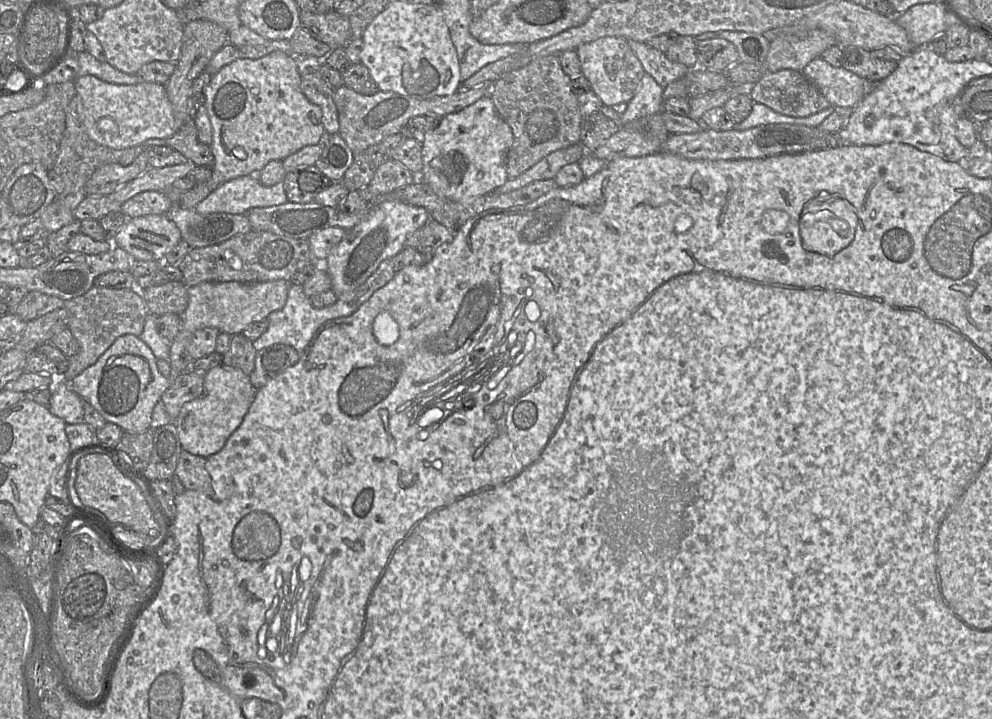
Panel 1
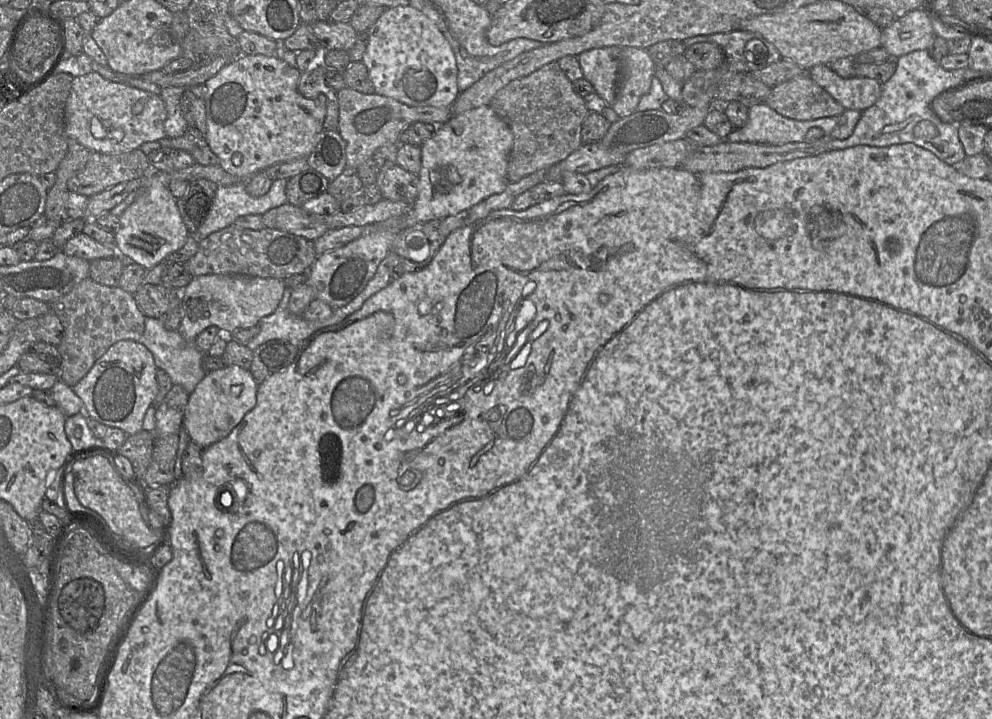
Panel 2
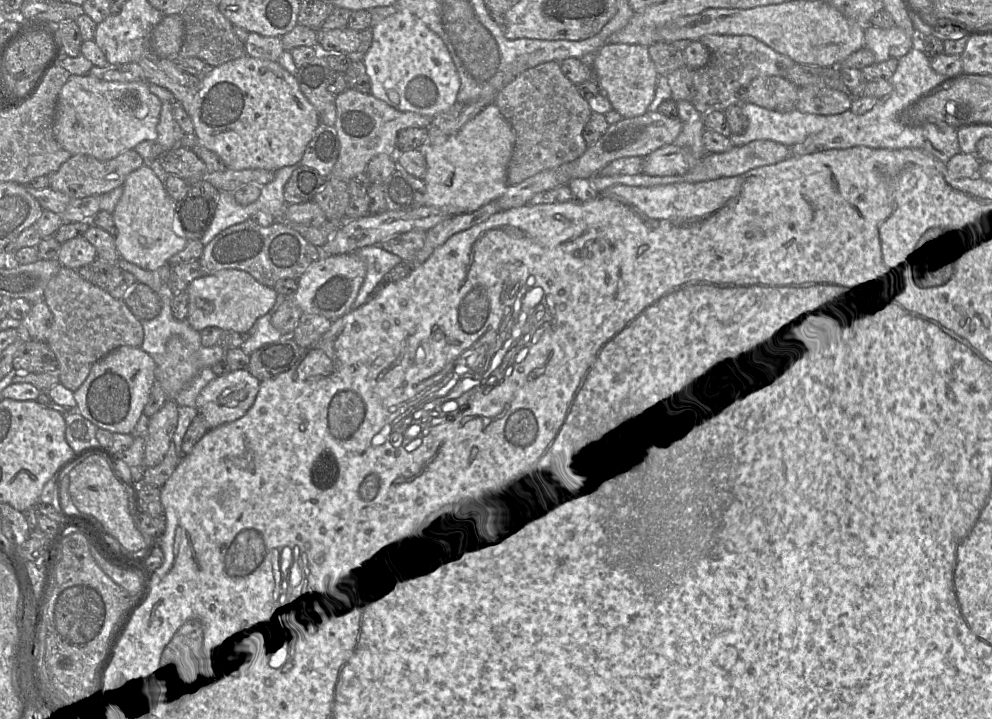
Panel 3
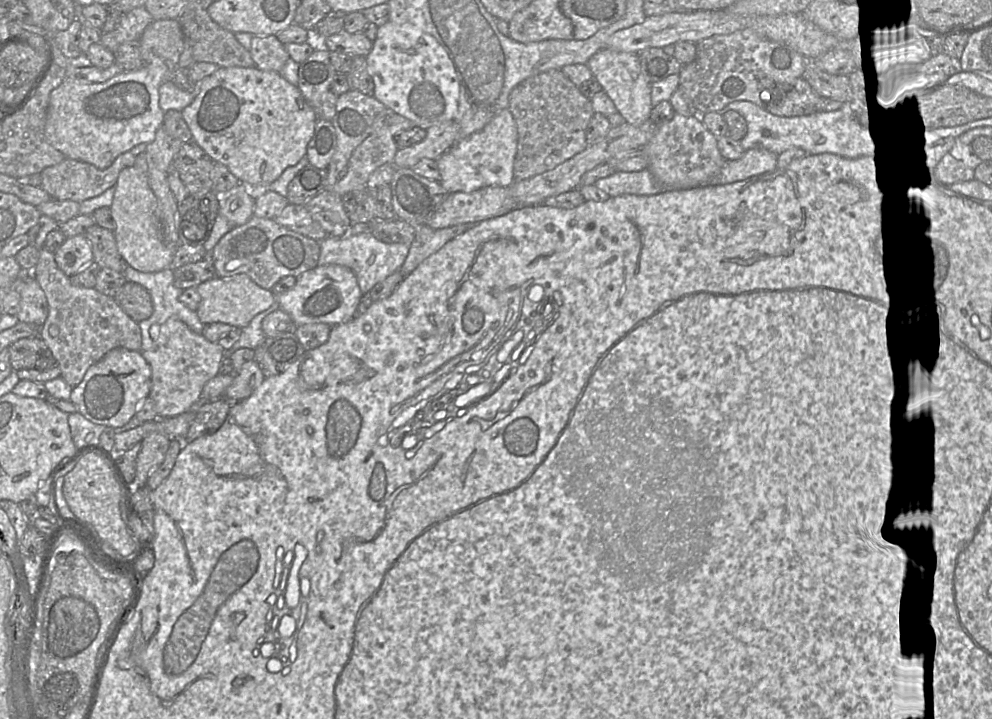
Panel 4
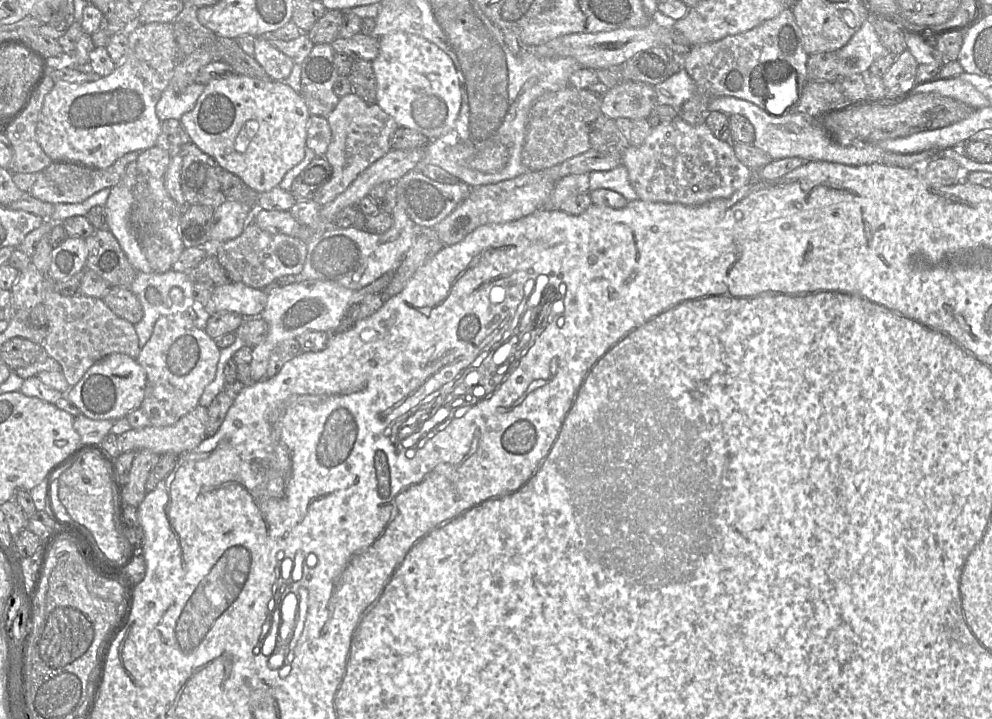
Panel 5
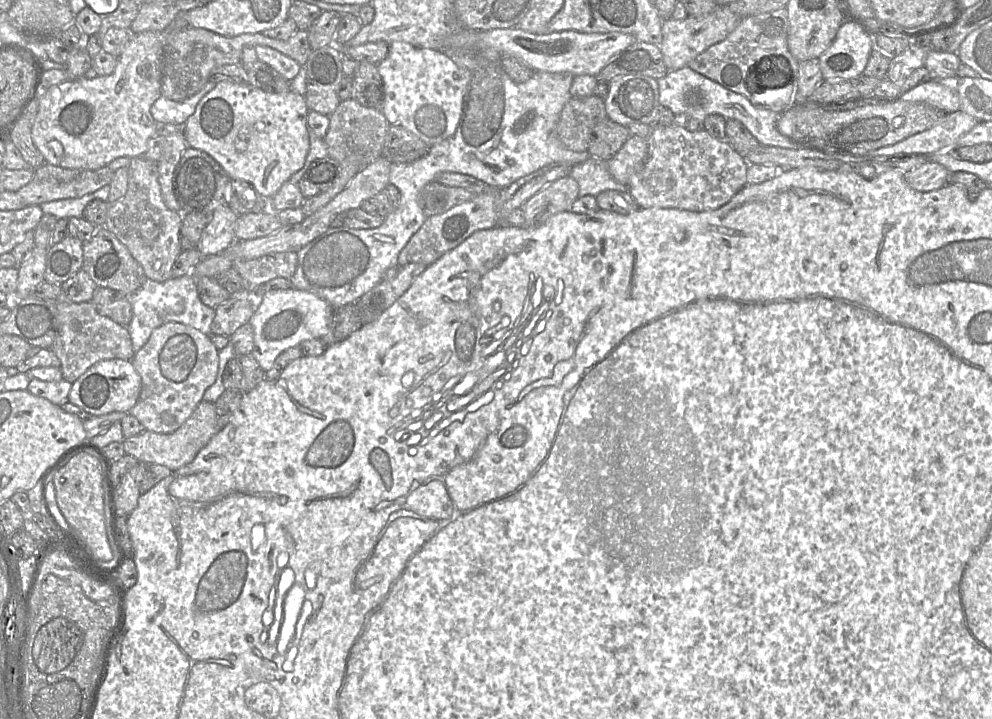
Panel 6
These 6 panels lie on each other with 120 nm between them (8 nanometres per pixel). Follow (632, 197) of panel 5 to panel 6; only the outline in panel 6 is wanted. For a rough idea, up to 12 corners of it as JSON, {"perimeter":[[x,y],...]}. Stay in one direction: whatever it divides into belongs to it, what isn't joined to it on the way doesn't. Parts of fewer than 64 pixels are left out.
{"perimeter":[[589,158],[570,169],[579,197],[627,191],[606,162]]}

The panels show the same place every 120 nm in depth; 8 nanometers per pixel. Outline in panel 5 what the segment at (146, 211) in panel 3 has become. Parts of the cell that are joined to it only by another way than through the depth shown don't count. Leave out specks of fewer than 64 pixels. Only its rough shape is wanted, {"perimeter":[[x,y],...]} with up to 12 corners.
{"perimeter":[[111,188],[108,229],[137,272],[153,270],[130,222],[132,189]]}

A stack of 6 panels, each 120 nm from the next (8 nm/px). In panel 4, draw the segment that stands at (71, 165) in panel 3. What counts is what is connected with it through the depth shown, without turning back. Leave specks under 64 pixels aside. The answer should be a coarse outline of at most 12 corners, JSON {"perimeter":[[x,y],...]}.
{"perimeter":[[127,151],[108,168],[65,158],[41,172],[51,199],[80,203],[115,187],[134,166]]}

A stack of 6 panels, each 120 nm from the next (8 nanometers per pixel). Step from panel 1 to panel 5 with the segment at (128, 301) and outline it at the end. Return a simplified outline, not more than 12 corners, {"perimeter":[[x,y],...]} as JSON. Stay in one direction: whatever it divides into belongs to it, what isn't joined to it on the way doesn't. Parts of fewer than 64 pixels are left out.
{"perimeter":[[47,233],[31,258],[44,275],[42,347],[73,387],[112,353],[136,359],[134,325],[102,298],[62,296],[48,277]]}

